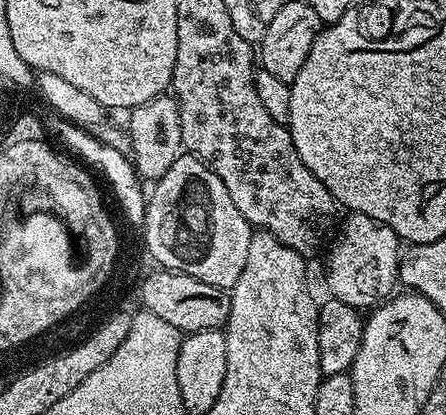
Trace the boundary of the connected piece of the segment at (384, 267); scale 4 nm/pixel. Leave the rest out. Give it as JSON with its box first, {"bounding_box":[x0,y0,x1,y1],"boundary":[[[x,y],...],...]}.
{"bounding_box":[325,212,401,310],"boundary":[[[360,212],[348,213],[328,243],[325,258],[325,282],[334,299],[360,310],[384,303],[399,282],[401,242],[395,231]]]}

